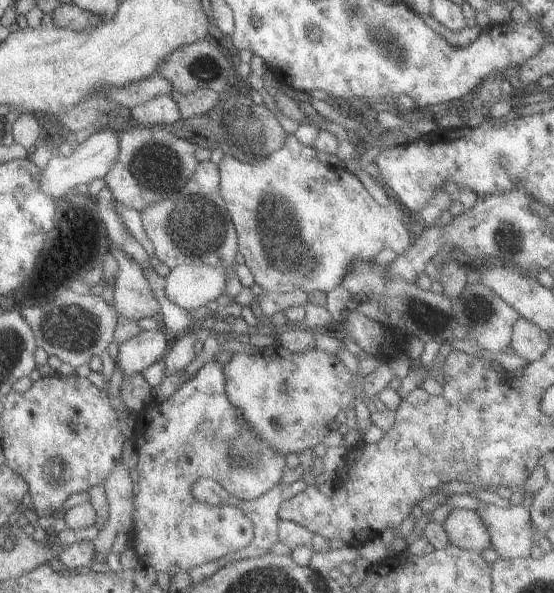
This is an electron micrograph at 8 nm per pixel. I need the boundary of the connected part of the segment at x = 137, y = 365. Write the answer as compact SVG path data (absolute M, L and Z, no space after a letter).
M160 329L140 330L138 335L131 337L119 345L116 364L122 369L123 377L142 373L144 369L163 359L168 349L169 336Z

